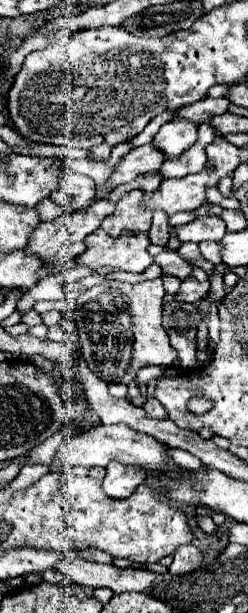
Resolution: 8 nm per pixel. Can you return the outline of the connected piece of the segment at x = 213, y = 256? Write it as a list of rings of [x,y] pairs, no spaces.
[[[202,242],[202,244],[200,244],[202,256],[204,256],[208,262],[212,262],[212,264],[220,264],[220,262],[222,262],[218,248],[220,248],[220,246],[214,244],[214,242]]]

